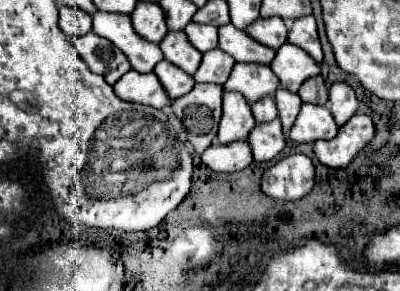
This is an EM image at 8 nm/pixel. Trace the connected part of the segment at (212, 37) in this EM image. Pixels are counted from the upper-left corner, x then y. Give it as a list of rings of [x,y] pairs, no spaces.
[[[188,23],[188,27],[184,29],[188,39],[192,41],[192,45],[204,53],[210,49],[218,47],[218,29],[214,25],[198,25],[198,23]]]

